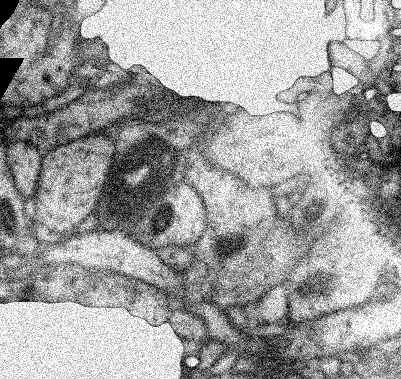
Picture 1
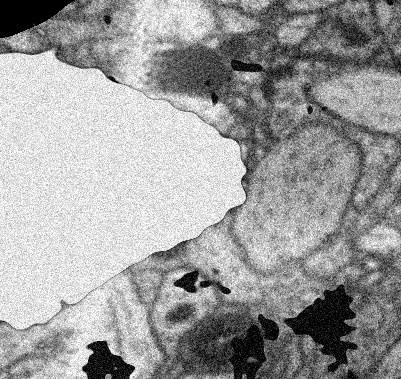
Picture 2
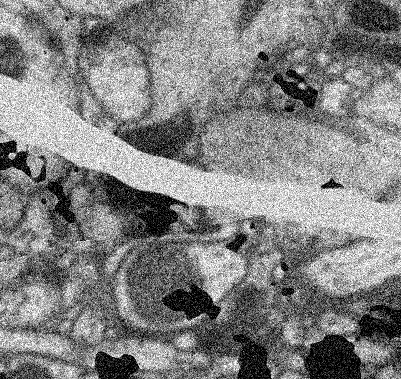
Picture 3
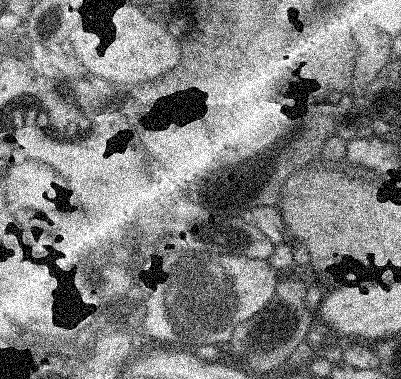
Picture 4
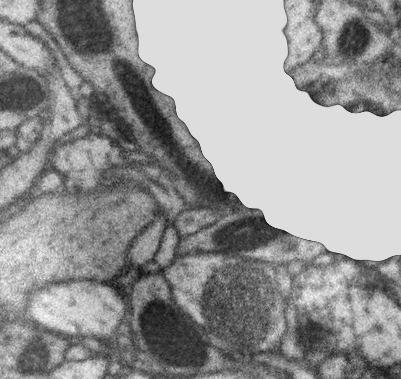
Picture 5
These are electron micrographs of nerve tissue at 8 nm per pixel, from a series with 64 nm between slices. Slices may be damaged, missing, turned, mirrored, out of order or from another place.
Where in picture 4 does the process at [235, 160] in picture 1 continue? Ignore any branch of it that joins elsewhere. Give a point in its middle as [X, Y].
[357, 232]

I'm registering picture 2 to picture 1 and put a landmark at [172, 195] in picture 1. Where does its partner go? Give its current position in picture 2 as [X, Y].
[207, 305]

